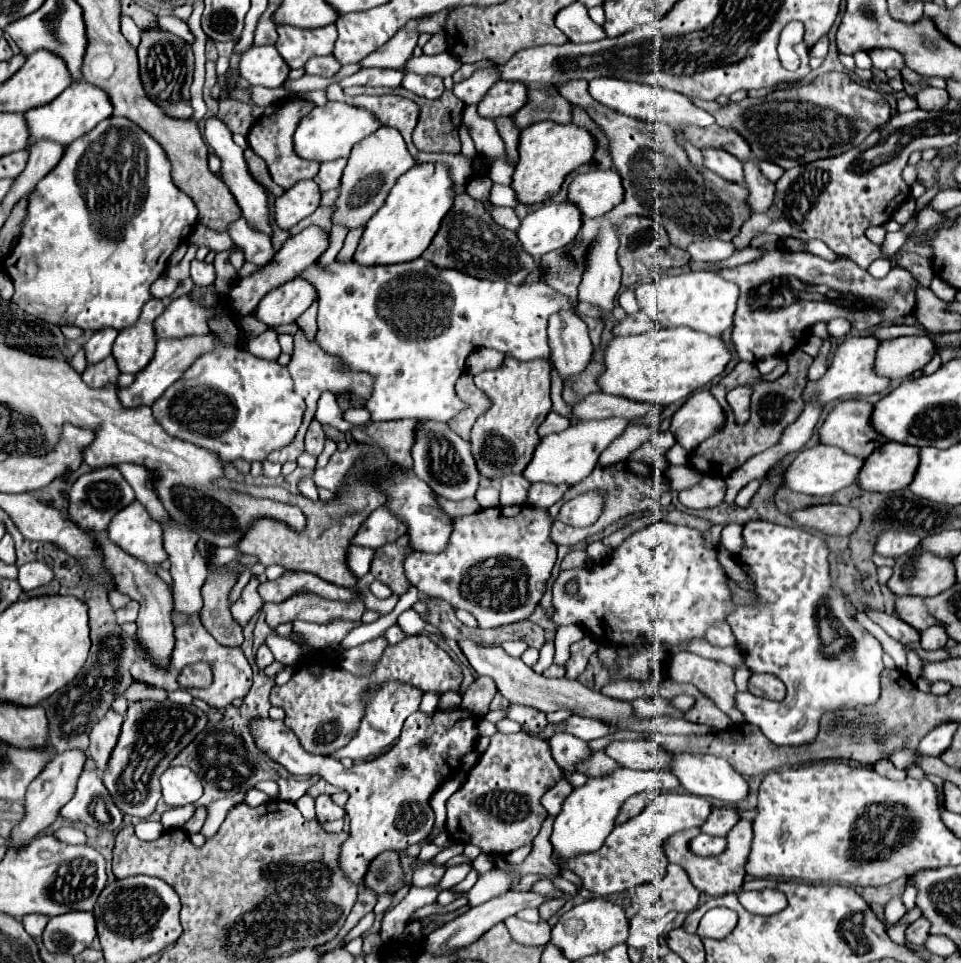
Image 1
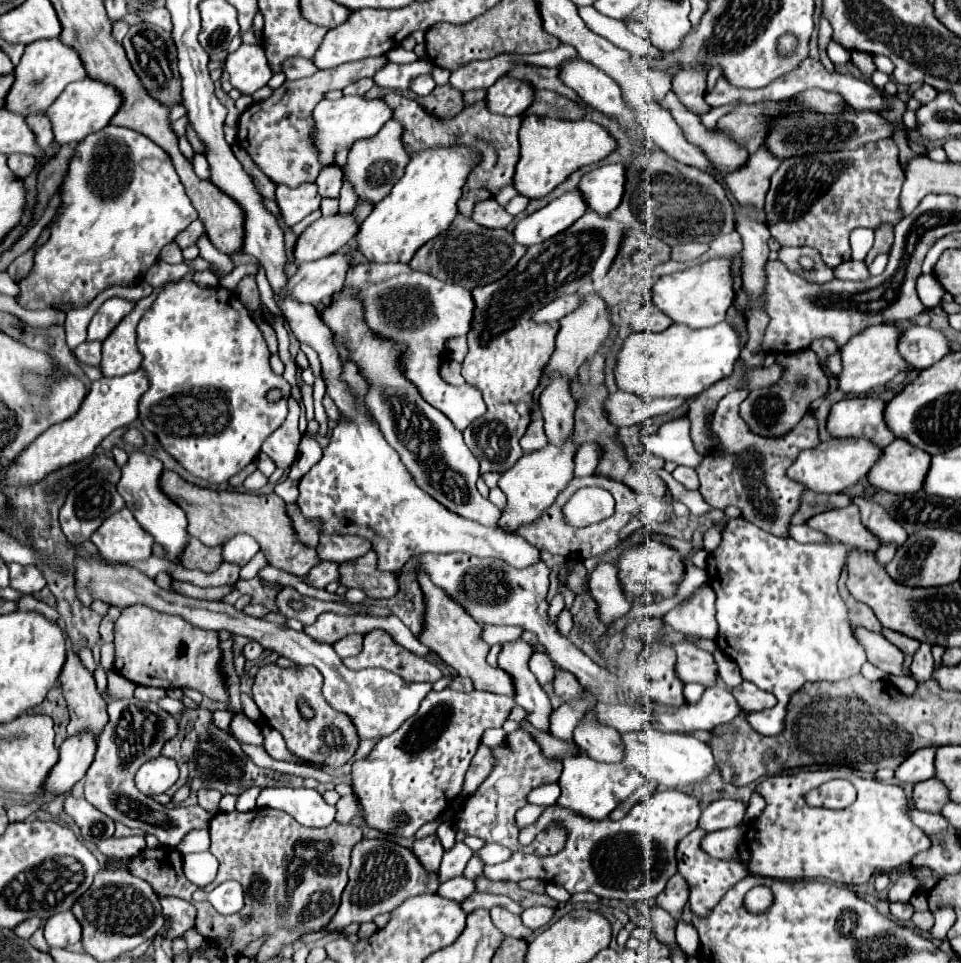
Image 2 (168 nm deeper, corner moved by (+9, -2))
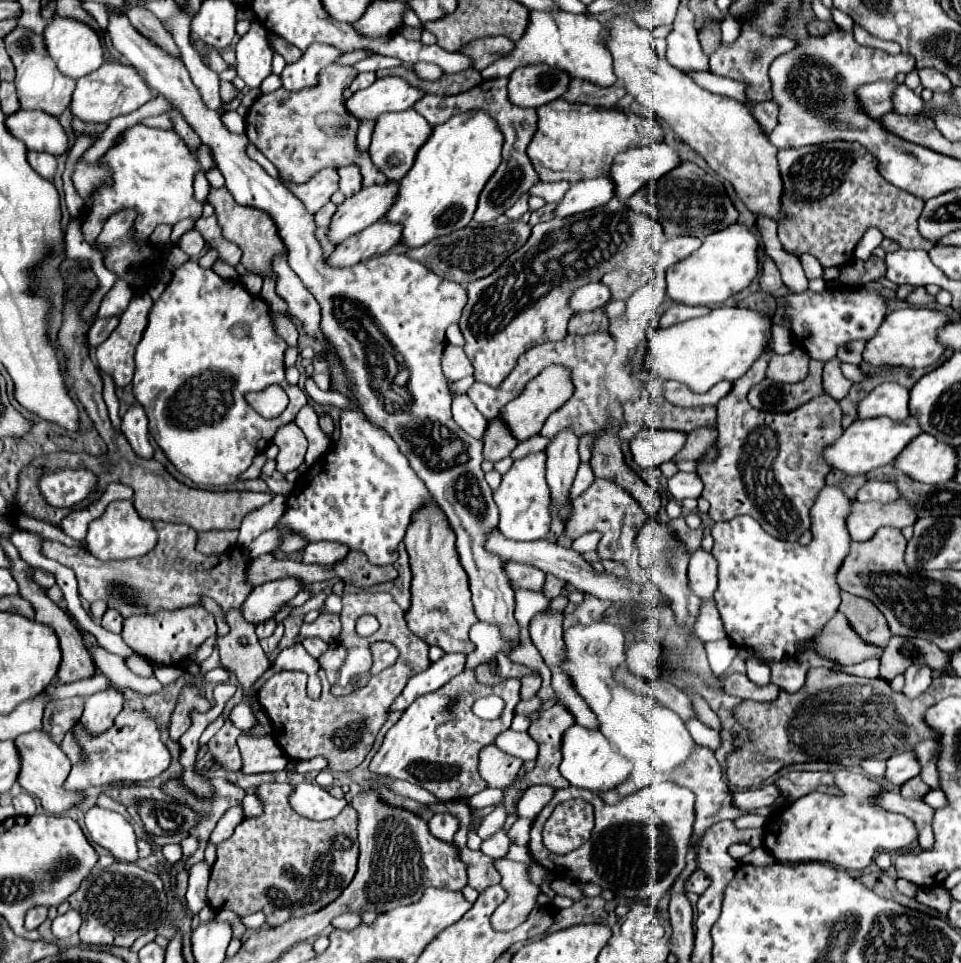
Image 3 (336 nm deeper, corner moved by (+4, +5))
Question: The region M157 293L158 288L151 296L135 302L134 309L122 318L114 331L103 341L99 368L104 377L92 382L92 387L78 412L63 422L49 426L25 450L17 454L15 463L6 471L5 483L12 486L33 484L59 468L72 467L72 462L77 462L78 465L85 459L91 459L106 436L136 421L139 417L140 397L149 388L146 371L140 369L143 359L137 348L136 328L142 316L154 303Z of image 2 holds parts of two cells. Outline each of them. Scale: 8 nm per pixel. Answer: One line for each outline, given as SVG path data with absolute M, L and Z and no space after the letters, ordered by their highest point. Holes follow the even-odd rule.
M158 288L151 296L135 302L134 309L122 318L114 331L103 341L99 368L104 377L125 376L140 369L143 359L137 348L136 328L142 316L154 303L157 293Z
M138 369L125 376L100 378L92 382L91 386L74 416L49 426L25 450L17 454L15 463L6 471L5 483L12 486L33 484L59 468L72 467L72 462L77 462L78 465L85 459L91 459L106 436L136 421L139 417L140 397L148 390L149 383L146 371Z

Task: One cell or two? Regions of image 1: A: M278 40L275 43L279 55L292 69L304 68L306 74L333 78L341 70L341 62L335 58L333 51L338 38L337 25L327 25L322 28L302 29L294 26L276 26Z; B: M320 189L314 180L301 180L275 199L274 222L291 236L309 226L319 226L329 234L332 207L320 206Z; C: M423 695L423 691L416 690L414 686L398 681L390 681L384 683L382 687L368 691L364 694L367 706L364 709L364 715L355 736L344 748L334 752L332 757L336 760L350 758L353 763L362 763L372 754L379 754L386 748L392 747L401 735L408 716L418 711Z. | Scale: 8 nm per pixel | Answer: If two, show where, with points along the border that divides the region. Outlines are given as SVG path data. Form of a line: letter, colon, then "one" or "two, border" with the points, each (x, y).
A: two, border (332, 55), (313, 56), (306, 62), (304, 67)
B: two, border (319, 204), (311, 213), (287, 230)
C: one

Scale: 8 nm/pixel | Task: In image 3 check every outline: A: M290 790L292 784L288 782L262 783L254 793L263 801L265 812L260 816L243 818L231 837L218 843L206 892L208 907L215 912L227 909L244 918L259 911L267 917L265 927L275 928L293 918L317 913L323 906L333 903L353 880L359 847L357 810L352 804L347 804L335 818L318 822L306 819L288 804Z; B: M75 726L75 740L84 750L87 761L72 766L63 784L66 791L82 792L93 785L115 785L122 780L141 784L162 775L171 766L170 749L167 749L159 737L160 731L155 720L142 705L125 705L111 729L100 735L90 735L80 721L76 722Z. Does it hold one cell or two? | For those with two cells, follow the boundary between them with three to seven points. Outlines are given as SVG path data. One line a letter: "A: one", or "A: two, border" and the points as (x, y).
A: one
B: one

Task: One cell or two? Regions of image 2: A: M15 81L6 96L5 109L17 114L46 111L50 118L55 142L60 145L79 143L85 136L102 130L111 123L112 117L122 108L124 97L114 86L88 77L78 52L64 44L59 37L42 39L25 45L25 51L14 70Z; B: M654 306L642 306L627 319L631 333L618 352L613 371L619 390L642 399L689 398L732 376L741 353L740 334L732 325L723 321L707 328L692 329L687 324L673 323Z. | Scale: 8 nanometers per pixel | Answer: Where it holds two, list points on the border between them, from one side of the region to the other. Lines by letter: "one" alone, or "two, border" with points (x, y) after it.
A: two, border (87, 77), (71, 82), (55, 98), (46, 111)
B: two, border (673, 323), (666, 329), (657, 332), (631, 331)

